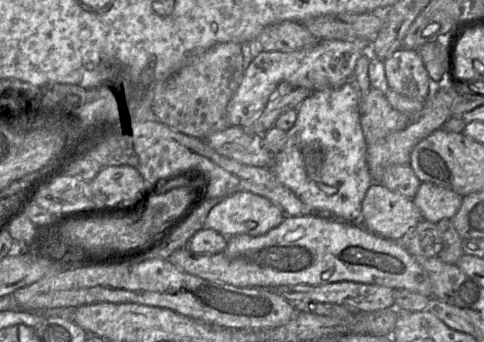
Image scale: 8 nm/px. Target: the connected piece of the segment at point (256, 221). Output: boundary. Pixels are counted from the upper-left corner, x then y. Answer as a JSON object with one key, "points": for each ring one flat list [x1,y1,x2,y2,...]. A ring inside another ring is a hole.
{"points":[[237,192,223,198,208,213,204,228,211,229,225,238,245,234,252,237,266,234,284,220,283,212,268,199,251,192]]}

